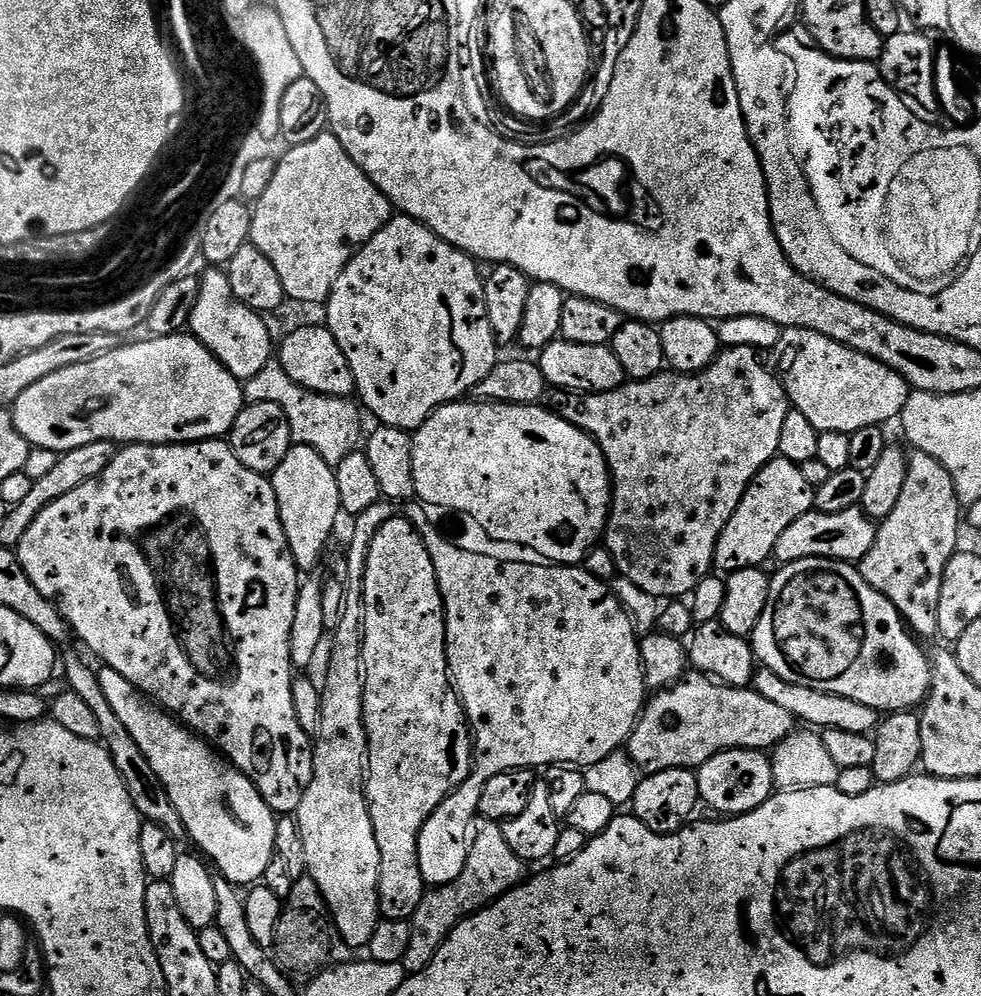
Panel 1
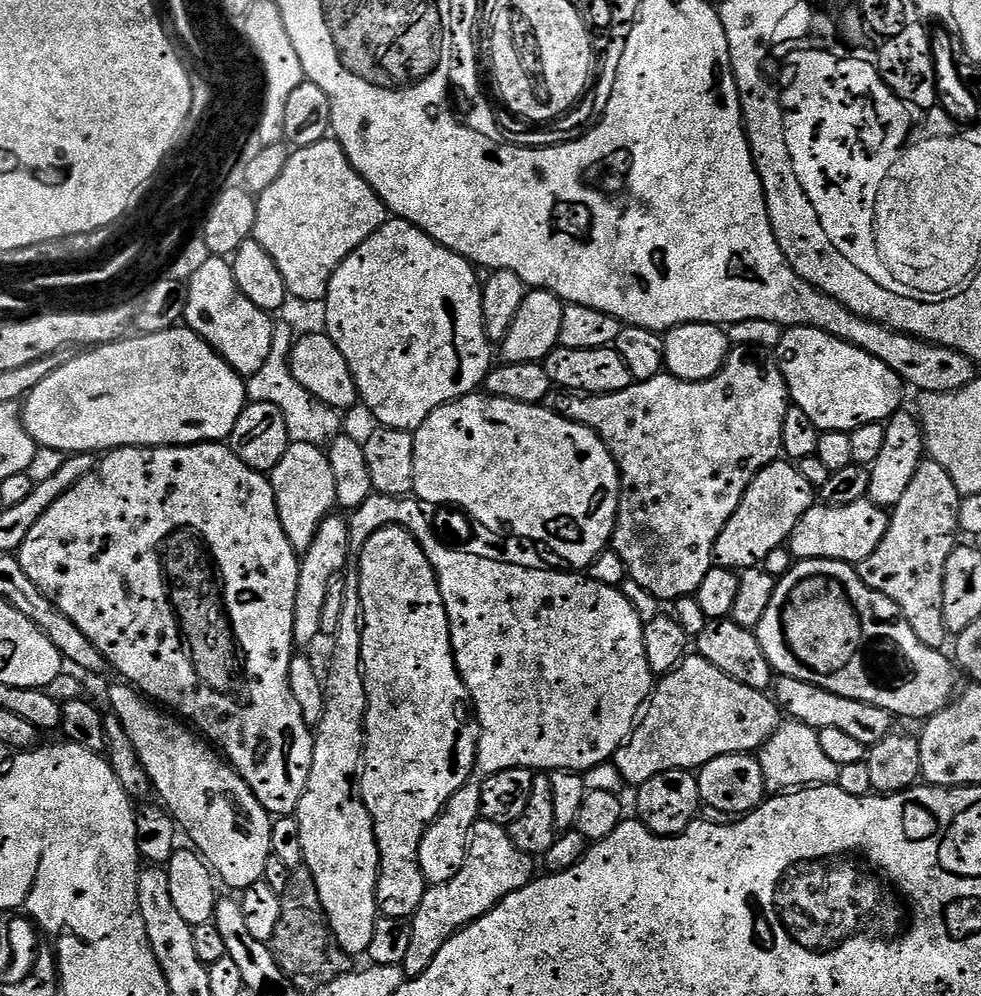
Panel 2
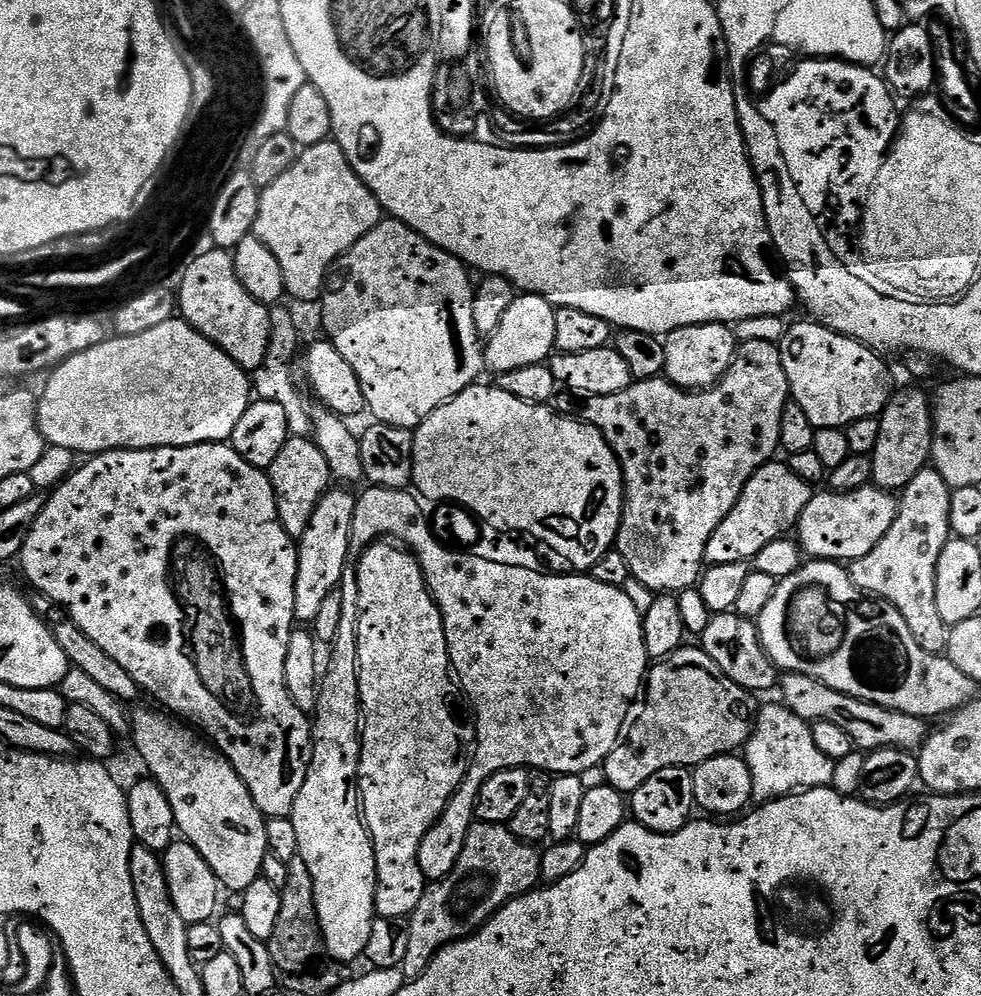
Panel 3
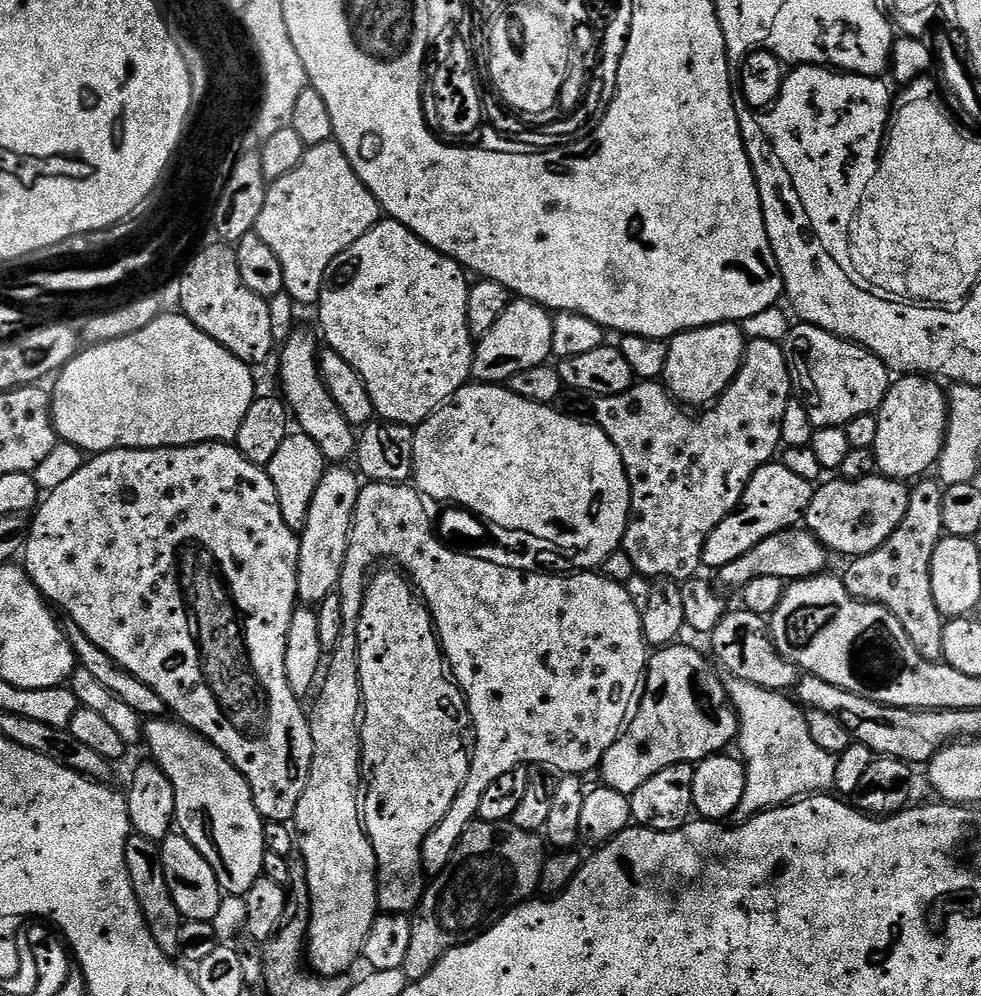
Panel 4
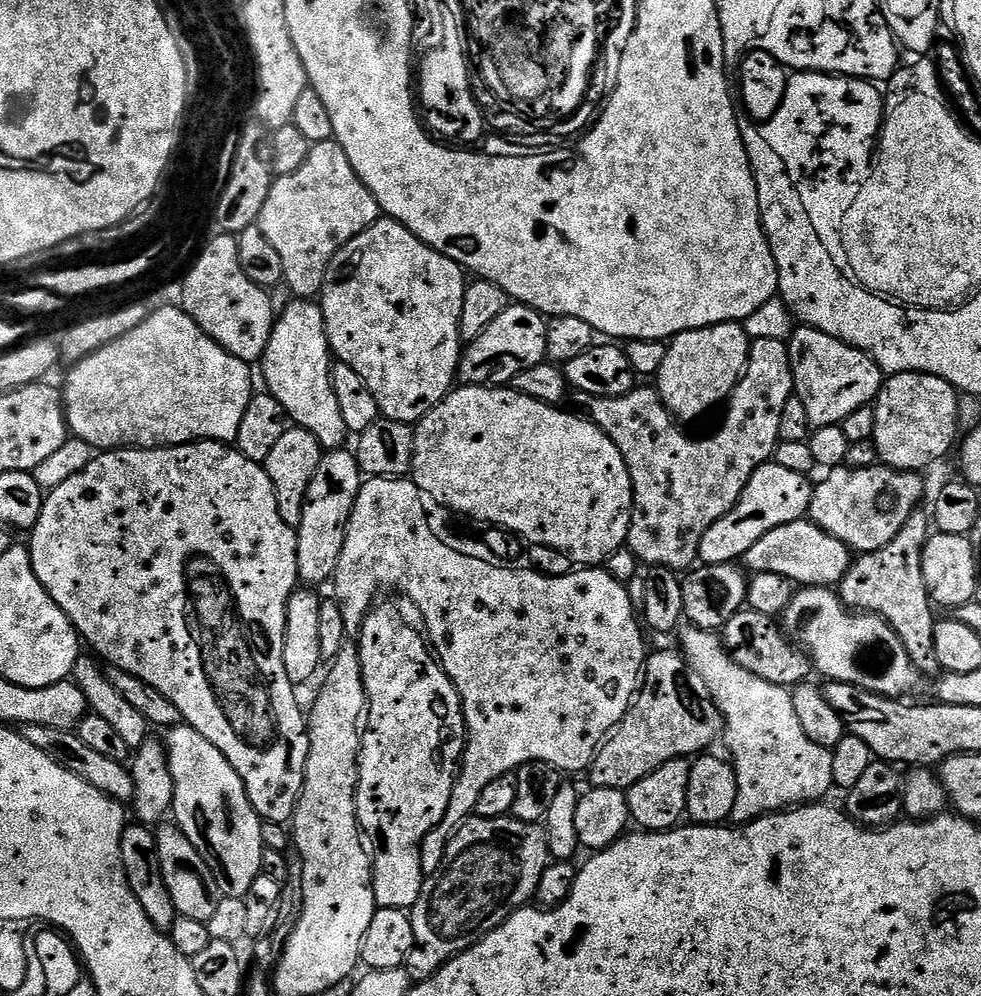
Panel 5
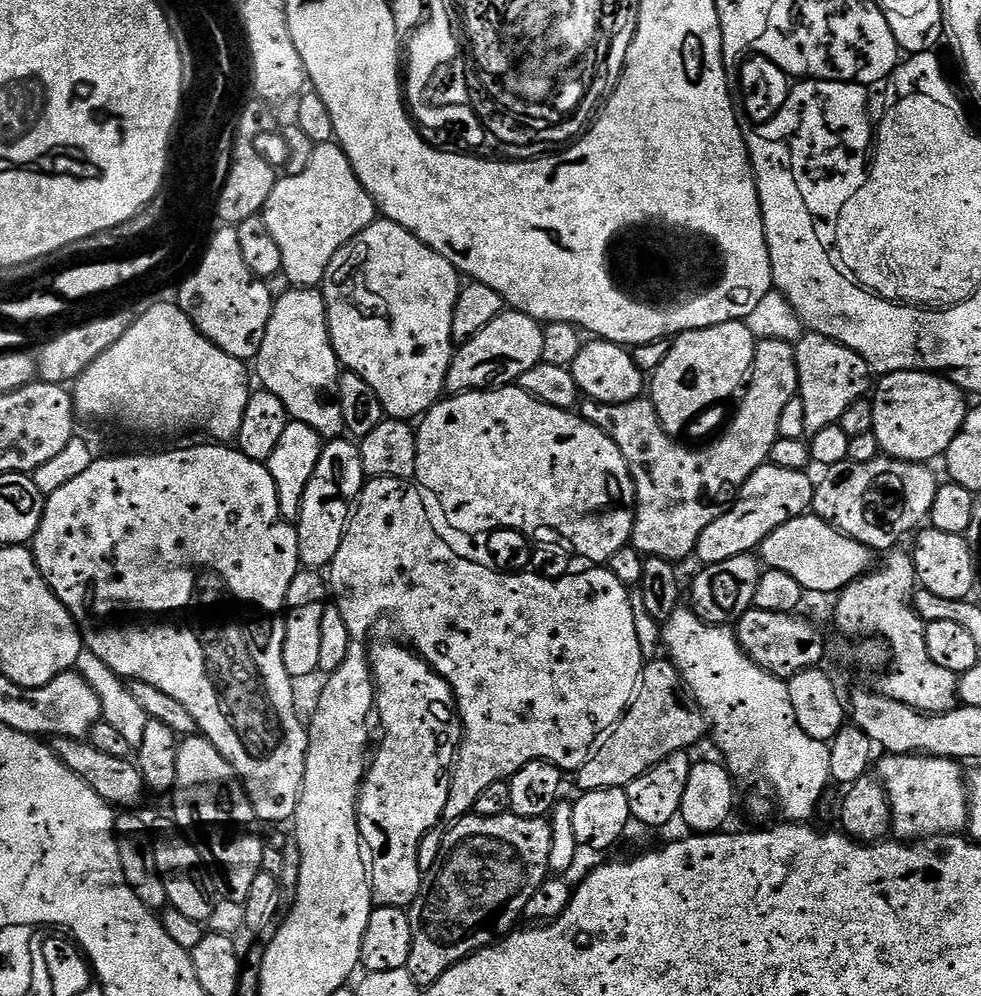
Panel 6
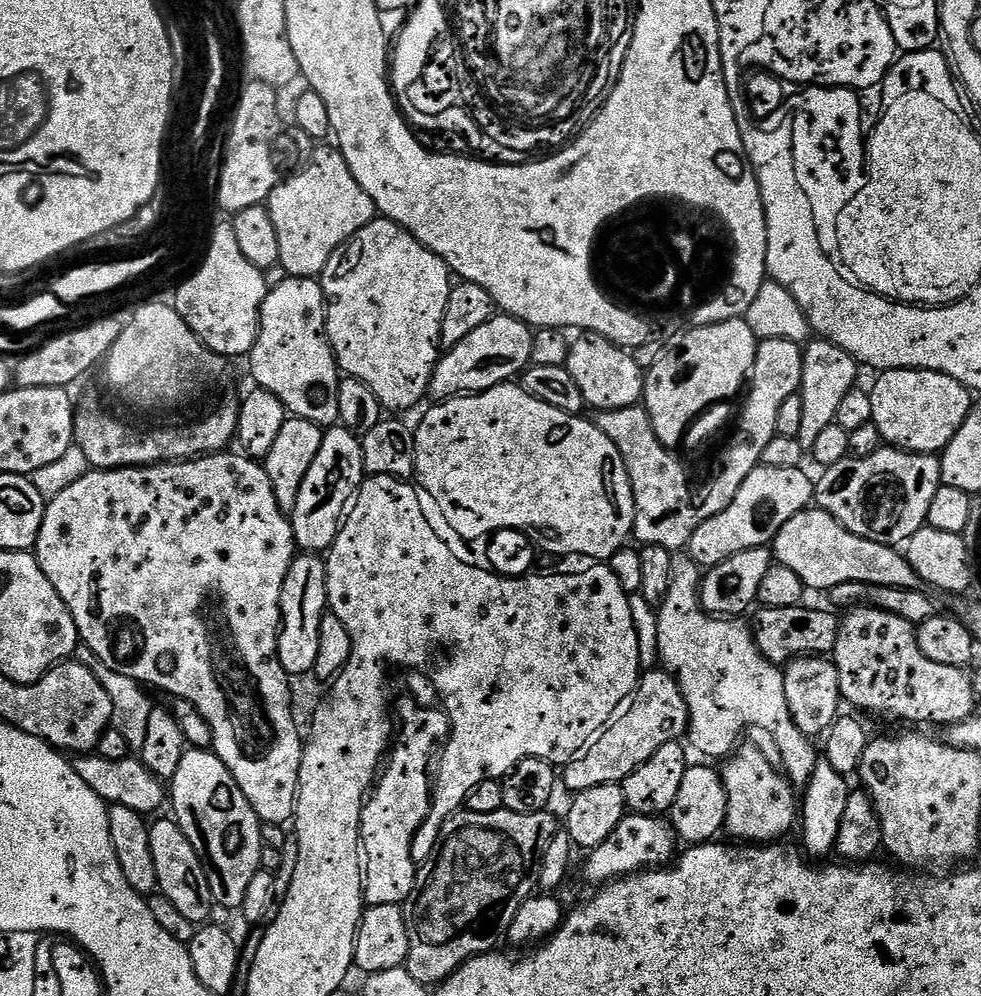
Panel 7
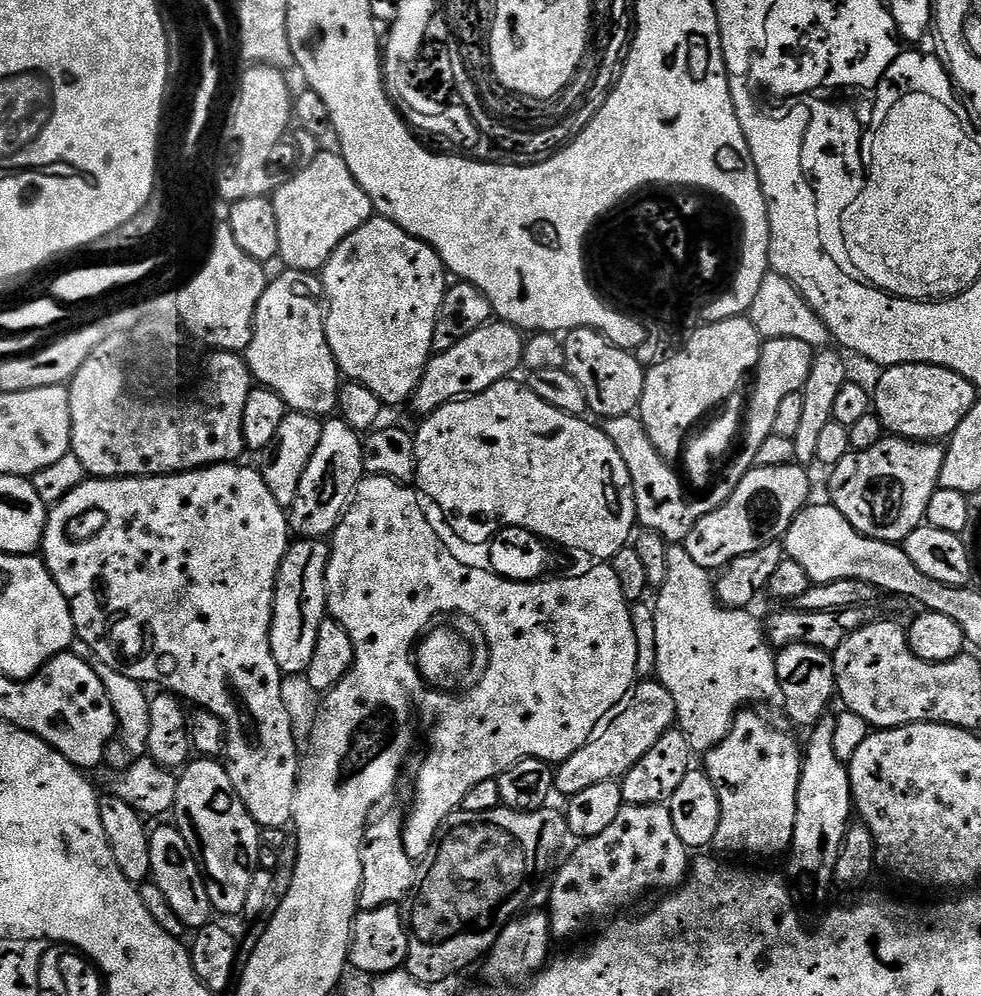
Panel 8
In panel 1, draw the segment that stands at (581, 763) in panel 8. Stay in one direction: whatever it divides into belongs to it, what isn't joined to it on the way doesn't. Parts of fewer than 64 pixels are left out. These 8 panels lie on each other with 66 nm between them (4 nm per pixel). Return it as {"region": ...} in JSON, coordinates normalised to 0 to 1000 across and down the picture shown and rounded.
{"region":[[[708,673],[666,699],[638,748],[641,762],[656,777],[688,771],[712,773],[724,761],[749,751],[786,753],[803,742],[813,727],[800,711],[777,701],[770,690],[746,691]]]}

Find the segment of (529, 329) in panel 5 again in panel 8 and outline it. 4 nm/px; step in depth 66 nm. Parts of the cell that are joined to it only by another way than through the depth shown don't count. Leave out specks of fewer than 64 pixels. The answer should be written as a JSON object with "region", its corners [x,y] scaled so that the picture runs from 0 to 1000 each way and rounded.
{"region":[[[499,323],[476,339],[471,339],[467,347],[459,347],[459,351],[445,353],[436,362],[434,371],[424,389],[424,395],[418,403],[418,410],[431,420],[439,414],[445,414],[453,406],[461,402],[471,402],[475,398],[486,398],[491,392],[504,388],[509,382],[519,381],[522,373],[534,364],[534,342],[529,329],[523,325]]]}

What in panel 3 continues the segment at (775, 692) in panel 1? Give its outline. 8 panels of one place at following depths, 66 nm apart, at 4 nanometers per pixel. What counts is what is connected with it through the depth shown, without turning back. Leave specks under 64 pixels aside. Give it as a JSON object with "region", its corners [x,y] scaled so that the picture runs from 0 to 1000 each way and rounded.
{"region":[[[799,675],[793,683],[793,695],[799,698],[799,710],[813,717],[813,721],[825,725],[837,723],[854,729],[854,733],[866,737],[870,748],[882,756],[893,755],[896,751],[920,751],[923,755],[933,756],[942,750],[942,744],[948,738],[945,722],[919,717],[915,713],[907,713],[876,703],[866,697],[858,697],[822,677]]]}

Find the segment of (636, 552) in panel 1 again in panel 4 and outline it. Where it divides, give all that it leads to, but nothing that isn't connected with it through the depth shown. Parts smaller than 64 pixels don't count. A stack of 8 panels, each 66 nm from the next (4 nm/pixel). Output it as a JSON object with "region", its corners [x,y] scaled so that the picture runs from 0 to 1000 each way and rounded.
{"region":[[[762,341],[758,351],[758,361],[754,364],[754,370],[750,379],[746,381],[746,387],[740,391],[736,397],[718,414],[715,418],[704,418],[704,413],[698,412],[690,403],[686,402],[680,389],[673,384],[648,384],[642,392],[638,392],[629,398],[607,399],[603,410],[606,425],[626,444],[626,452],[636,465],[636,471],[642,484],[642,496],[644,497],[644,518],[638,528],[638,536],[634,553],[642,556],[642,564],[646,564],[649,575],[657,580],[672,580],[674,582],[687,582],[696,584],[704,582],[710,577],[709,573],[715,573],[718,561],[718,546],[722,542],[722,537],[731,530],[739,520],[754,506],[756,496],[769,480],[769,476],[779,467],[788,465],[787,458],[796,453],[797,447],[795,437],[797,436],[797,416],[801,416],[803,403],[808,401],[809,391],[807,389],[807,377],[803,370],[803,364],[799,358],[799,350],[795,345],[790,345],[784,341]]]}

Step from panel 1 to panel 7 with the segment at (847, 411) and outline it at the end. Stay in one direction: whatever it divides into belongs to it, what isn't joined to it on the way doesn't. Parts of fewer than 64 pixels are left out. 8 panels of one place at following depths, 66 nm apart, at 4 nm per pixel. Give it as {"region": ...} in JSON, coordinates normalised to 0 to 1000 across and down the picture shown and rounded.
{"region":[[[839,339],[825,340],[819,350],[818,384],[813,395],[818,400],[818,432],[813,432],[811,441],[818,444],[821,452],[827,452],[836,433],[851,426],[858,400],[862,400],[862,396],[866,396],[866,392],[874,389],[875,366],[871,358],[862,355],[862,351]]]}

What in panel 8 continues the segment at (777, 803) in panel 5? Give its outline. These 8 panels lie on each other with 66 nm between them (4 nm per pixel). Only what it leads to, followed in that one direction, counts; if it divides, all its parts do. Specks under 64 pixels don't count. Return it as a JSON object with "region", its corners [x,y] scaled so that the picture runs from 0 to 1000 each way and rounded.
{"region":[[[689,544],[684,547],[679,556],[679,584],[675,584],[675,588],[668,595],[667,601],[667,641],[669,642],[669,673],[668,682],[672,683],[675,689],[679,689],[679,693],[683,693],[683,701],[687,701],[687,709],[689,710],[689,727],[691,733],[699,741],[699,745],[705,750],[706,756],[721,757],[725,751],[730,749],[736,741],[740,741],[740,737],[746,731],[746,723],[750,720],[750,716],[755,714],[766,703],[791,703],[795,690],[793,689],[793,681],[791,680],[791,660],[786,647],[781,645],[779,638],[778,626],[773,621],[770,622],[766,618],[766,613],[757,610],[739,610],[734,605],[734,601],[730,599],[730,588],[728,578],[725,573],[716,568],[712,568],[712,564],[707,564],[707,560],[703,560],[703,556],[699,556],[696,545]]]}

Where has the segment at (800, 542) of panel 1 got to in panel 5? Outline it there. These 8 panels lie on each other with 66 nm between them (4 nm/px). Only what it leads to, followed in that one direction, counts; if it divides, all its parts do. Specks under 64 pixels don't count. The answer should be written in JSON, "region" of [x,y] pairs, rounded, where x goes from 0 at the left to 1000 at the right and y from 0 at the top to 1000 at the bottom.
{"region":[[[896,464],[889,470],[849,470],[841,478],[844,479],[828,491],[826,521],[873,556],[890,554],[903,548],[903,544],[907,544],[911,536],[924,528],[924,520],[928,520],[928,516],[939,509],[938,501],[942,498],[942,486],[935,475],[917,474],[914,470],[906,470]]]}

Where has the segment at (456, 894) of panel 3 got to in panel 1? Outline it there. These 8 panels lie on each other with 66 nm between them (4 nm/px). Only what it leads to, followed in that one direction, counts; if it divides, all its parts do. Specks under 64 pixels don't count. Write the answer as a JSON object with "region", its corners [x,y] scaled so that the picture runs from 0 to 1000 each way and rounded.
{"region":[[[493,823],[484,832],[479,843],[477,860],[469,873],[469,879],[433,895],[430,906],[422,921],[422,935],[418,942],[418,954],[411,962],[413,977],[431,976],[442,962],[442,958],[453,948],[454,942],[467,931],[476,920],[489,915],[498,906],[509,904],[523,892],[529,892],[535,883],[535,864],[520,853],[520,848],[512,837],[510,827],[504,823]]]}

